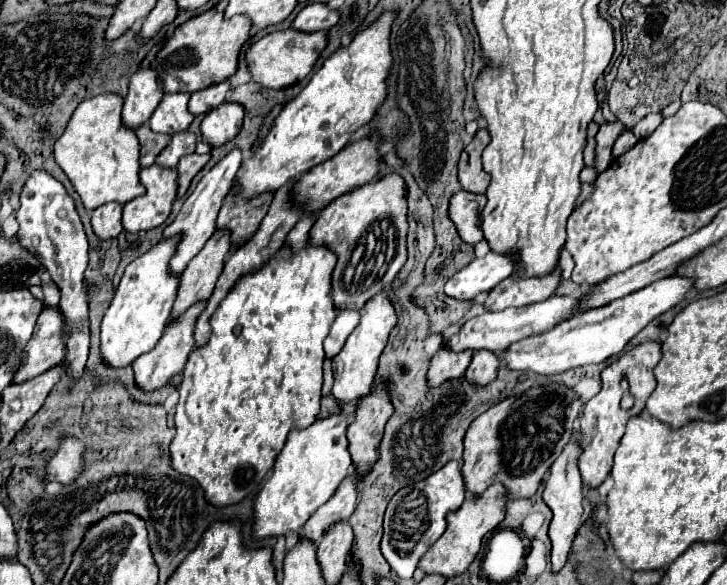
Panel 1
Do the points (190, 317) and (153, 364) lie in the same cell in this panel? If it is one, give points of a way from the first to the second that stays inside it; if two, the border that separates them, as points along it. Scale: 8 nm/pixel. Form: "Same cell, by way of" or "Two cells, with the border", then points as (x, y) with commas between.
Same cell, by way of (177, 333), (151, 361)

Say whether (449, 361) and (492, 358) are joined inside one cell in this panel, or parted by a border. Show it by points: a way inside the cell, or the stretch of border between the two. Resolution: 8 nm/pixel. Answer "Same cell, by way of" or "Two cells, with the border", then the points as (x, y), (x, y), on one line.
Two cells, with the border (464, 375), (464, 373), (467, 371), (467, 368), (469, 367), (469, 364), (471, 363), (474, 351)

